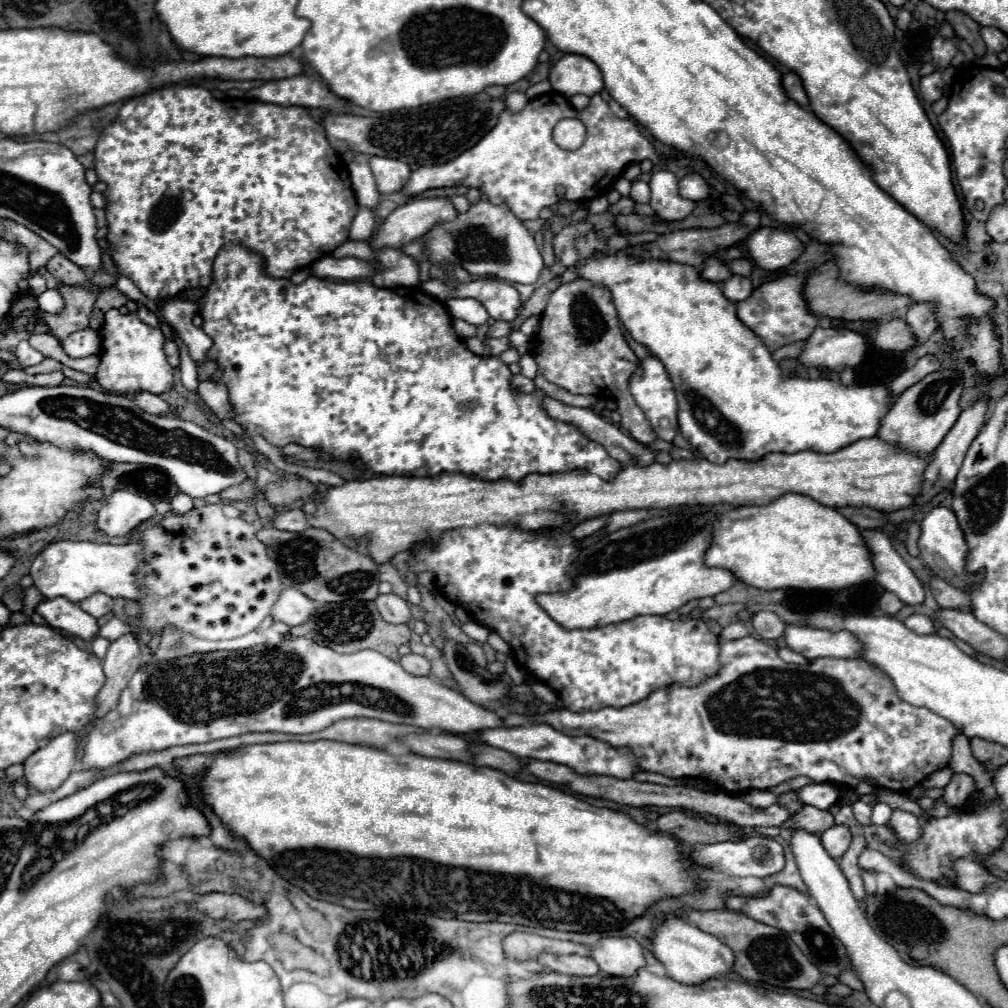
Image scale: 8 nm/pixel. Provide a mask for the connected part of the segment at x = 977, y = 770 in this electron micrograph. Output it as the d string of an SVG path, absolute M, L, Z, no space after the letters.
M963 734L955 736L955 740L953 740L953 758L951 758L949 766L955 772L965 772L965 774L973 776L973 780L975 780L979 790L983 790L983 788L993 784L993 778L987 772L987 768L973 758L971 746L969 746L969 738L963 736Z

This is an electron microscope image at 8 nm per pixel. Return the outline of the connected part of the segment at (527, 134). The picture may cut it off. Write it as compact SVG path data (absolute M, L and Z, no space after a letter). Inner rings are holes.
M549 92L541 98L529 100L529 104L517 114L511 110L501 112L495 128L469 148L469 152L463 152L449 164L415 170L403 190L409 196L415 196L429 188L465 184L485 192L493 204L509 206L519 220L535 220L541 208L549 208L559 200L583 202L595 196L605 196L619 174L623 174L623 168L641 160L651 160L653 164L665 162L655 146L639 132L633 118L617 118L599 94L591 98L591 104L583 112L575 112L565 96ZM563 118L581 118L587 128L587 138L575 152L563 150L553 142L553 128Z

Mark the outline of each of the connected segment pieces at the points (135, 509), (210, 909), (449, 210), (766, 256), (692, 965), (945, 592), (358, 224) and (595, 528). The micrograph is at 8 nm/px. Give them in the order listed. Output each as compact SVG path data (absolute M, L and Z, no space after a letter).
M117 490L107 496L99 508L97 528L107 536L127 536L141 522L155 514L155 504L129 490Z
M205 894L193 906L215 920L227 918L239 922L239 920L261 920L267 916L265 904L251 902L239 894Z
M413 198L411 202L395 208L387 216L387 220L381 224L379 234L371 242L371 246L375 250L387 248L387 246L391 246L391 248L403 248L409 242L419 240L421 236L425 236L435 224L441 224L445 220L453 220L453 216L457 216L457 210L455 210L455 206L453 206L453 202L449 198Z
M759 228L747 238L749 256L765 270L779 270L797 260L805 246L797 238L795 230Z
M675 916L667 918L661 926L655 928L655 934L651 940L651 952L667 968L673 980L689 986L705 984L711 978L727 976L733 972L733 964L735 964L735 956L729 946L725 946L715 936L699 930L697 926L691 926L687 920L675 918Z
M933 576L931 580L931 592L941 608L965 608L971 610L971 596L959 588L949 586L941 578Z
M359 206L357 216L353 218L353 224L351 224L349 238L351 240L369 240L373 234L373 228L375 228L375 214L369 208Z
M605 514L605 516L597 516L597 518L593 518L593 520L581 522L577 528L571 530L571 534L573 534L573 536L579 536L579 538L585 538L585 536L591 536L591 534L599 532L601 528L605 528L605 524L607 524L607 514Z

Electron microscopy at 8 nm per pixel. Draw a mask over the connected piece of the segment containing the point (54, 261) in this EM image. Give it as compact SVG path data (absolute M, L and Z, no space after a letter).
M57 254L53 256L49 262L47 262L47 270L59 280L59 282L65 282L65 284L83 284L87 288L91 288L87 284L87 276L85 272L73 264L69 258L65 258L63 254Z

